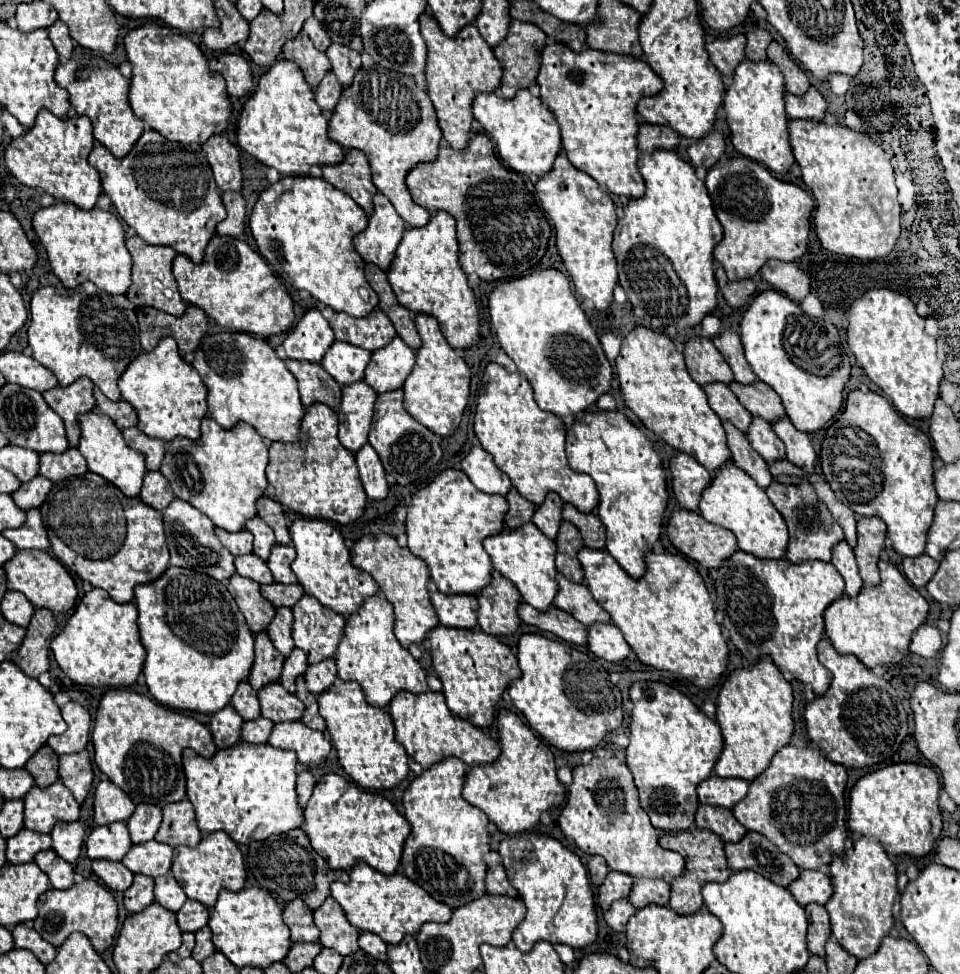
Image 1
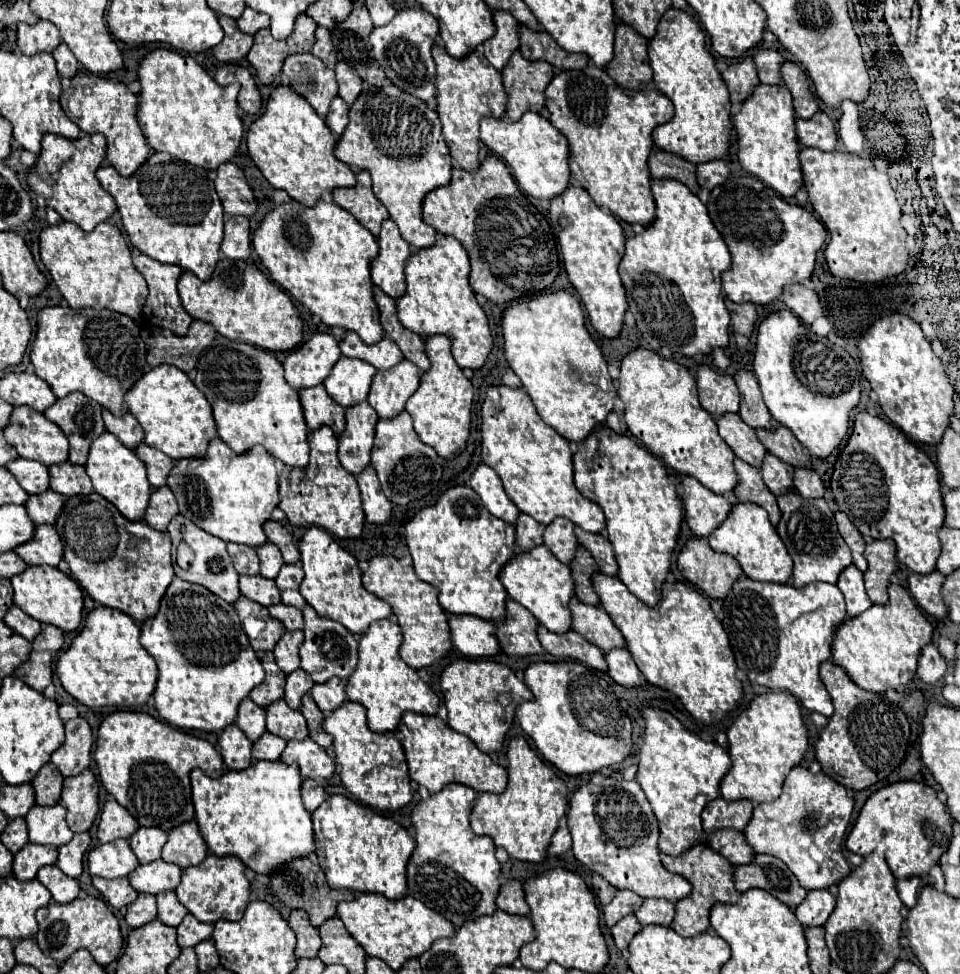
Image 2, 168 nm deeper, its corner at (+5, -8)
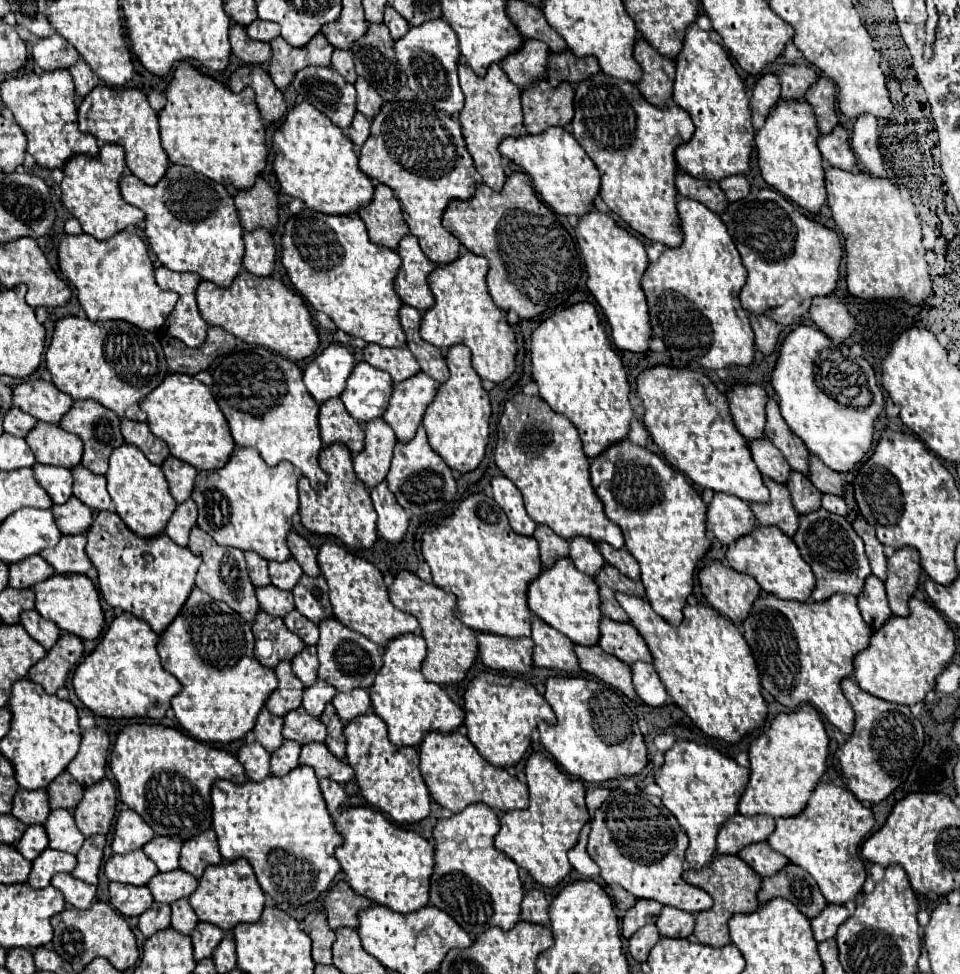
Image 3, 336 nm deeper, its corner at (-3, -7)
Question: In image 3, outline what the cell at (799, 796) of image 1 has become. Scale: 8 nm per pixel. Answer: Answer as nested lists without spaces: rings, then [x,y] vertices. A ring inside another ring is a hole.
[[[817,782],[801,814],[793,818],[777,818],[775,822],[777,826],[773,834],[767,838],[767,844],[775,852],[787,856],[789,862],[807,870],[815,878],[827,902],[845,904],[847,900],[855,900],[867,876],[859,848],[875,824],[871,808],[861,804],[849,790],[841,786]]]

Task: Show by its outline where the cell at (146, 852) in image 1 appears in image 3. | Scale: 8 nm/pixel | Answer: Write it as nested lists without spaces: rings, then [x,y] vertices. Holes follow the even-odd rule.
[[[177,868],[171,872],[159,872],[149,880],[147,886],[157,902],[171,904],[179,898],[187,898],[197,888],[197,878],[191,874],[185,874],[185,870]]]

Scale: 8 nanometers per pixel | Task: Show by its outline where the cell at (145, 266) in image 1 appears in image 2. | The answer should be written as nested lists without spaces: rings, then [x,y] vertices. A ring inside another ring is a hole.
[[[133,253],[133,265],[147,279],[147,285],[149,285],[149,297],[147,297],[147,305],[143,309],[143,317],[153,325],[169,329],[175,335],[183,337],[189,331],[189,325],[193,321],[193,317],[183,309],[181,299],[177,295],[177,281],[179,281],[183,269],[177,265],[161,265],[159,261],[153,261],[147,255],[135,255],[135,253]]]

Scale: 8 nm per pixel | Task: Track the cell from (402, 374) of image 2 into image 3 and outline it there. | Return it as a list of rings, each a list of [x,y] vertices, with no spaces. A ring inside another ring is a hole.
[[[417,372],[413,378],[393,384],[393,394],[383,420],[393,428],[397,440],[407,442],[413,438],[427,404],[437,392],[437,386],[439,384],[425,372]]]

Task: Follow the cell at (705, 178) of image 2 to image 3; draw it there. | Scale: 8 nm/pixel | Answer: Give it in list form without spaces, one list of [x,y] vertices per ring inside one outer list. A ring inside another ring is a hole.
[[[735,174],[735,176],[727,176],[723,180],[719,180],[721,190],[727,194],[729,200],[741,200],[749,194],[749,182],[745,180],[743,174]]]

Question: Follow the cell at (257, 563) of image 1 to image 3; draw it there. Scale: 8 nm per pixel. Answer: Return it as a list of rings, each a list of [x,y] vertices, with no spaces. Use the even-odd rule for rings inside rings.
[[[269,584],[269,586],[255,588],[255,594],[257,594],[261,610],[265,610],[271,616],[281,616],[283,618],[285,614],[289,614],[295,608],[293,594],[289,590],[277,590],[275,586]]]

